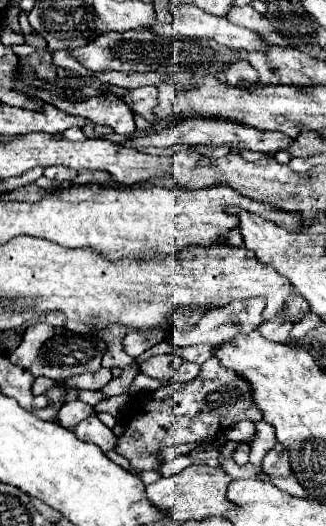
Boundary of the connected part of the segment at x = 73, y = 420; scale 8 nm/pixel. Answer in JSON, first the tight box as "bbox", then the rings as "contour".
{"bbox":[57,399,93,431],"contour":[[[77,399],[77,401],[71,401],[71,403],[65,403],[65,405],[61,407],[59,415],[57,415],[57,423],[59,423],[61,427],[73,431],[75,425],[77,425],[81,419],[87,417],[87,411],[93,413],[93,407],[87,405],[87,403],[83,403],[83,401],[79,401],[79,399]]]}

